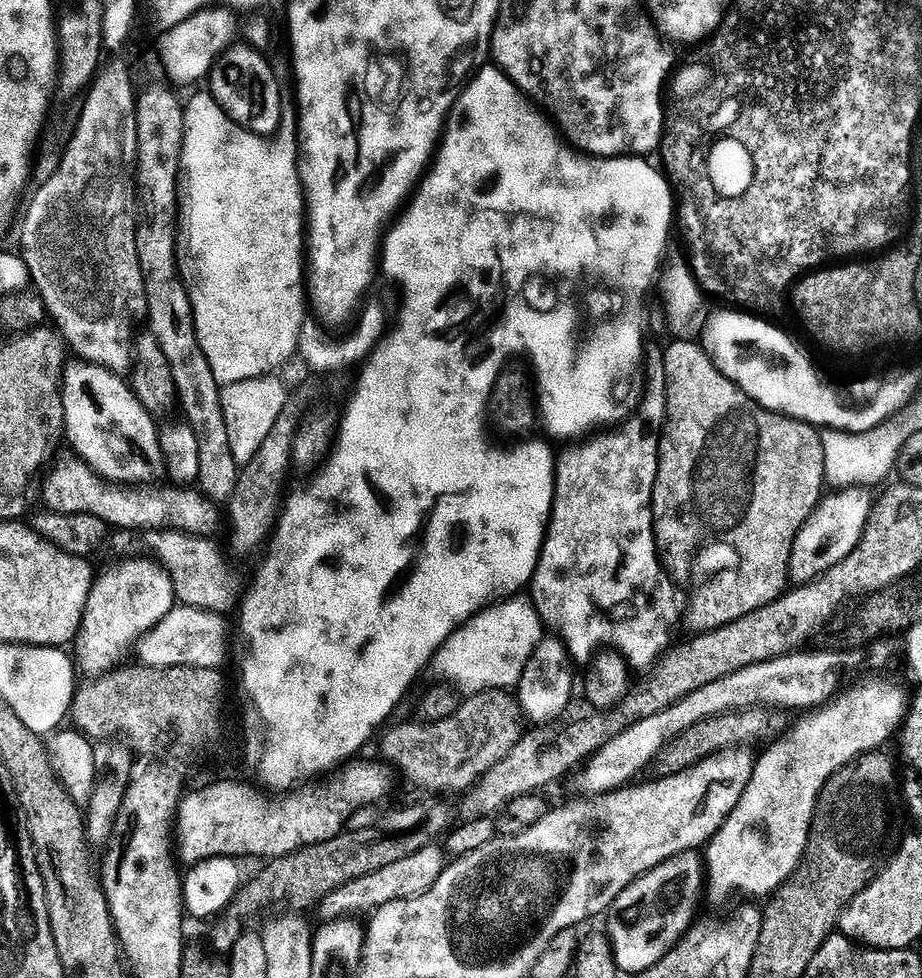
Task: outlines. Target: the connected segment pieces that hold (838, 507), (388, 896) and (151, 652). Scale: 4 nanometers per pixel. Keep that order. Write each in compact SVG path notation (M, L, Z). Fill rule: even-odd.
M852 487L835 491L821 499L816 511L796 536L798 560L803 563L807 575L823 575L860 545L874 514L875 504L870 493L867 487Z
M428 845L410 858L394 862L371 875L338 888L319 904L318 912L321 918L326 922L336 922L348 916L375 913L386 905L396 904L398 901L411 901L424 897L437 884L446 867L445 861L439 859L440 854L435 848L433 845Z
M178 604L170 614L137 641L137 660L143 667L162 669L192 667L207 670L217 669L226 658L225 617L207 609L186 607Z

